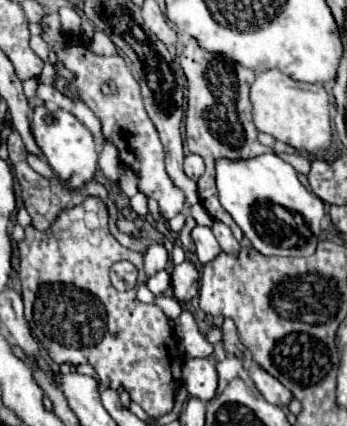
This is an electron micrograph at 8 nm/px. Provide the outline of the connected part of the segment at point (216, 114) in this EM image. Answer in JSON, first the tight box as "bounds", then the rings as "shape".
{"bounds":[179,39,267,239],"shape":[[[189,39],[187,47],[183,49],[179,63],[187,77],[189,87],[189,99],[187,99],[187,147],[191,153],[197,153],[205,161],[205,173],[199,179],[199,199],[201,205],[207,209],[207,213],[229,225],[235,239],[243,239],[243,231],[235,225],[231,215],[221,207],[215,187],[215,159],[229,157],[229,159],[249,159],[257,157],[261,153],[267,153],[267,147],[263,147],[257,141],[257,129],[251,115],[251,101],[249,101],[249,89],[255,81],[255,73],[251,69],[245,69],[237,63],[227,61],[221,55],[203,51],[195,39]]]}

